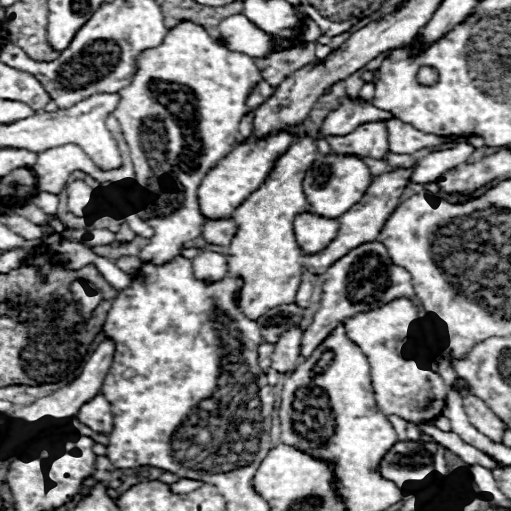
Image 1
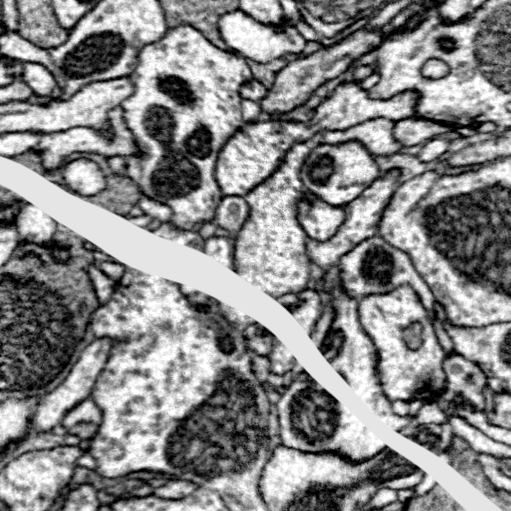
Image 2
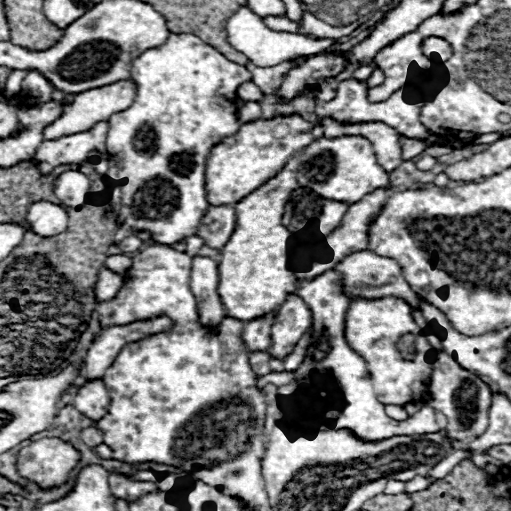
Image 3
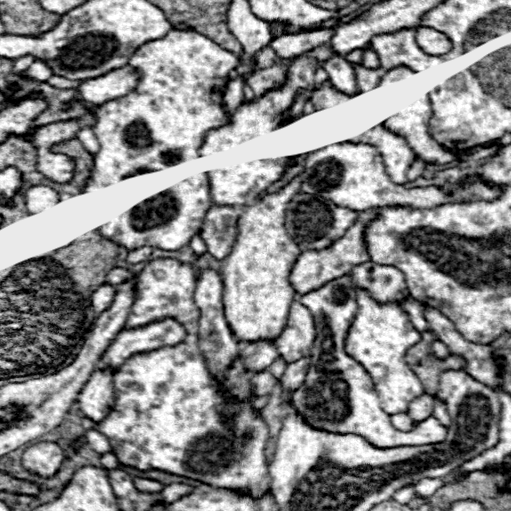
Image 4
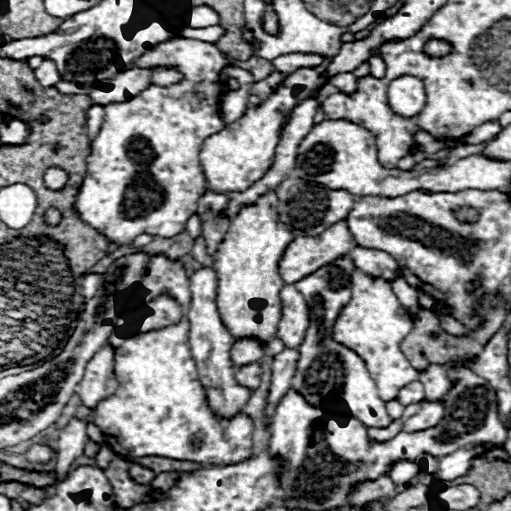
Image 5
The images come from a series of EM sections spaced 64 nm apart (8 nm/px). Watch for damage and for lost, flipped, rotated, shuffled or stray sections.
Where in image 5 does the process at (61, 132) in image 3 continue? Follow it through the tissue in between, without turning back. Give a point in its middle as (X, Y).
(135, 81)

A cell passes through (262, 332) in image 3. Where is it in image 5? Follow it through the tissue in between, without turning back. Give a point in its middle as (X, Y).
(244, 352)

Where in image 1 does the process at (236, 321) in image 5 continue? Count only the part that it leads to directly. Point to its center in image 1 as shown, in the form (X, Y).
(265, 254)

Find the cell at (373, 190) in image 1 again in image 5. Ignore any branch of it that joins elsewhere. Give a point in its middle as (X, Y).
(305, 254)

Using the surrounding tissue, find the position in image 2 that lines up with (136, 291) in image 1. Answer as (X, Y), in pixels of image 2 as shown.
(126, 298)

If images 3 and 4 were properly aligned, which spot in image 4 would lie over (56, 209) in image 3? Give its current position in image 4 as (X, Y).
(47, 191)

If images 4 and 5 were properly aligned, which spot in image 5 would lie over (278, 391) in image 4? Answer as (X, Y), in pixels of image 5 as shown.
(272, 378)

